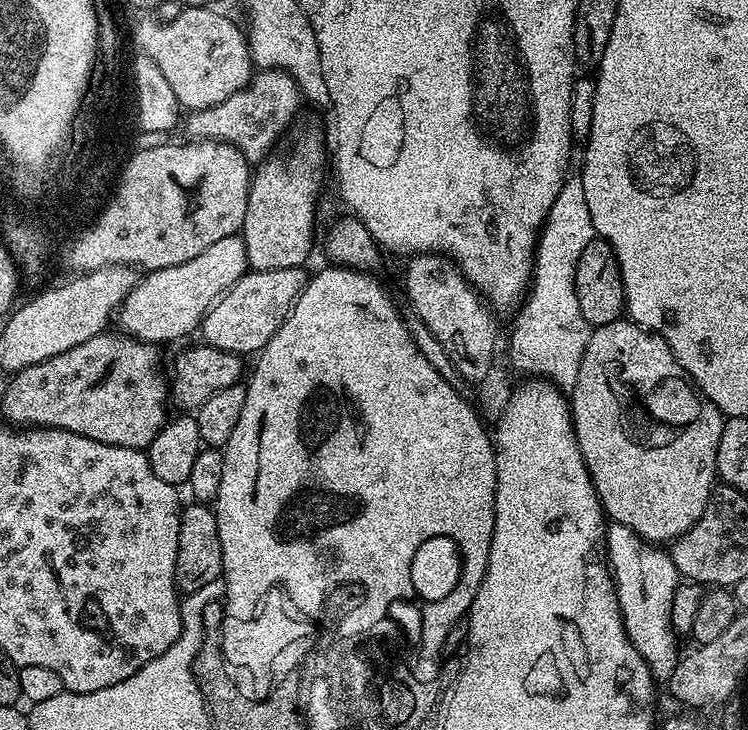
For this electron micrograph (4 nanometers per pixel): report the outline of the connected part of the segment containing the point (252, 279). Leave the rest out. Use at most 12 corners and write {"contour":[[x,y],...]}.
{"contour":[[245,272],[202,321],[203,343],[259,354],[310,276]]}

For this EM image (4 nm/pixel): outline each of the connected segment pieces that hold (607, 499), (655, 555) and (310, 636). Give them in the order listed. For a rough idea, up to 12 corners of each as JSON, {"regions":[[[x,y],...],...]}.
{"regions":[[[593,327],[572,425],[605,510],[712,497],[714,402],[664,339]],[[609,523],[624,629],[653,677],[678,663],[670,606],[682,582],[663,547]],[[277,588],[256,618],[225,617],[230,683],[264,700],[272,676],[315,649],[311,621],[282,608]]]}

